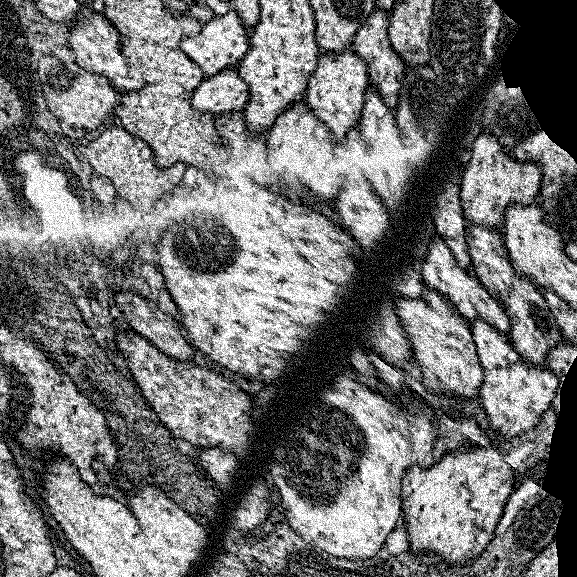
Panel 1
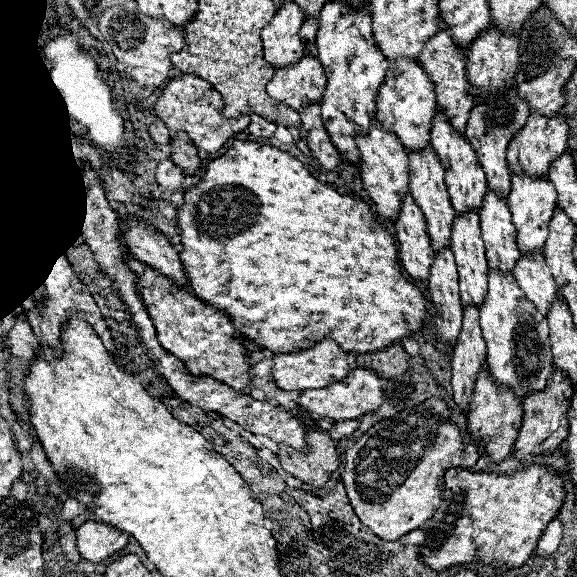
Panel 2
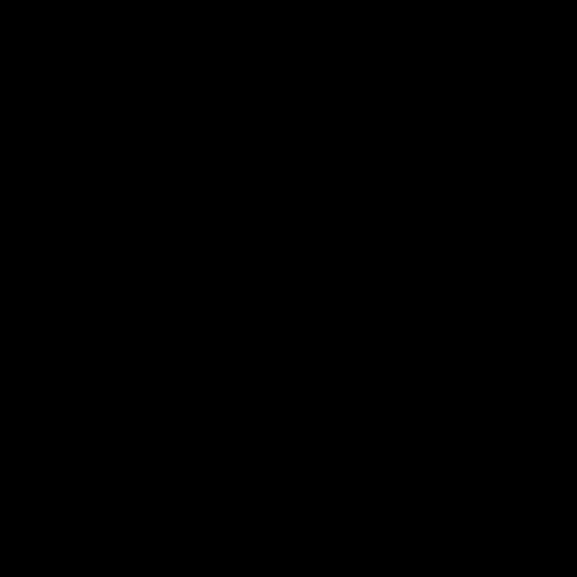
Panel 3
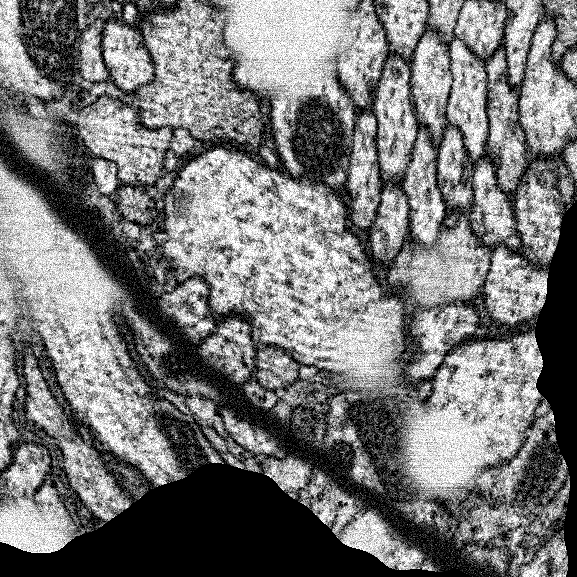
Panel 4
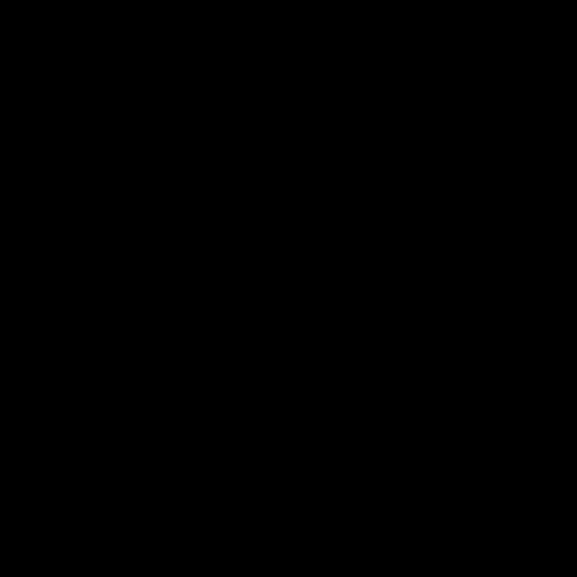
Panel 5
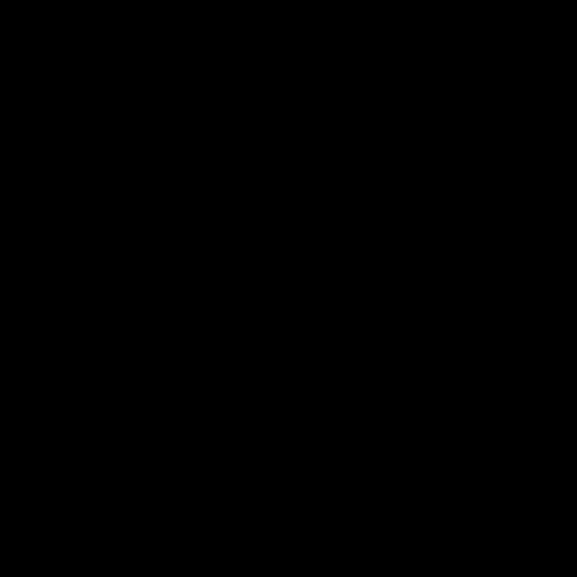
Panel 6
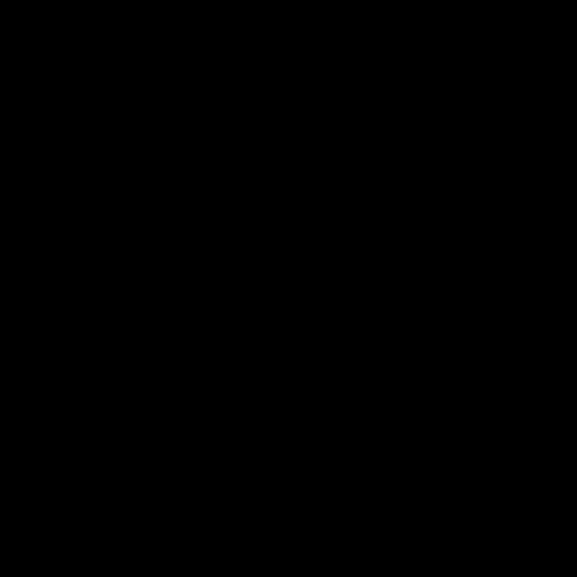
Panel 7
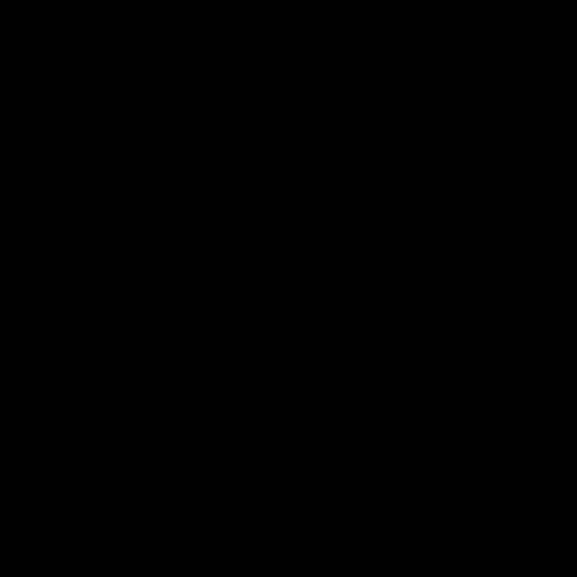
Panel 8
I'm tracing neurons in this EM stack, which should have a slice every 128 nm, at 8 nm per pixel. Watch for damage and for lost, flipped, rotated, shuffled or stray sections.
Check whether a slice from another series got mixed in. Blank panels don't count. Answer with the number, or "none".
none

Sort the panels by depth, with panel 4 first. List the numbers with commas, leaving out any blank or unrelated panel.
4, 1, 2

